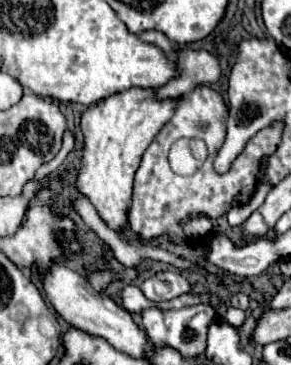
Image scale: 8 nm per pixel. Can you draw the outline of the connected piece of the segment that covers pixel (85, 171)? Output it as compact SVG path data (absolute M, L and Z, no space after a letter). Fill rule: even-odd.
M133 87L95 103L81 115L85 147L81 155L81 167L75 177L75 189L93 203L99 217L115 233L121 233L127 223L133 179L141 155L159 129L169 121L173 109L175 101L155 101L155 91Z

